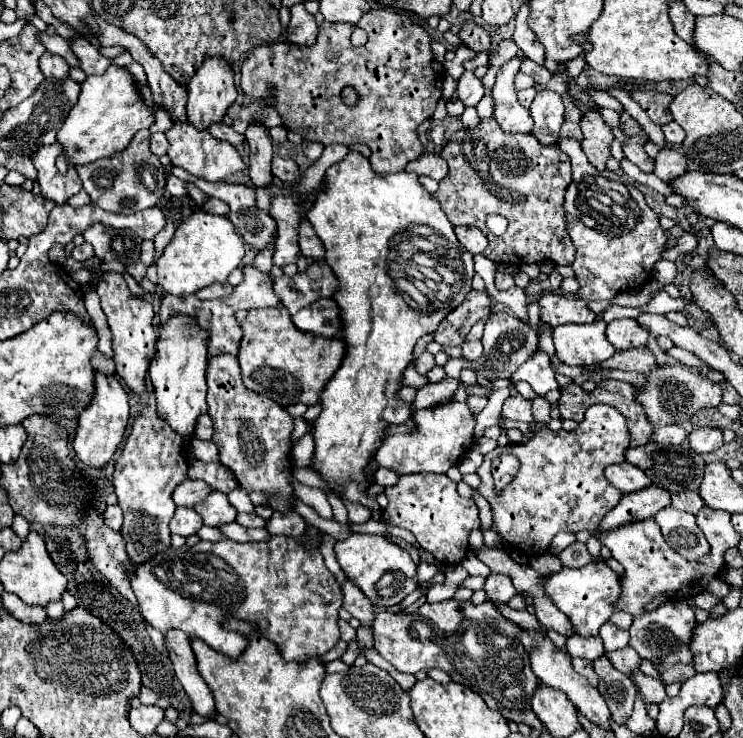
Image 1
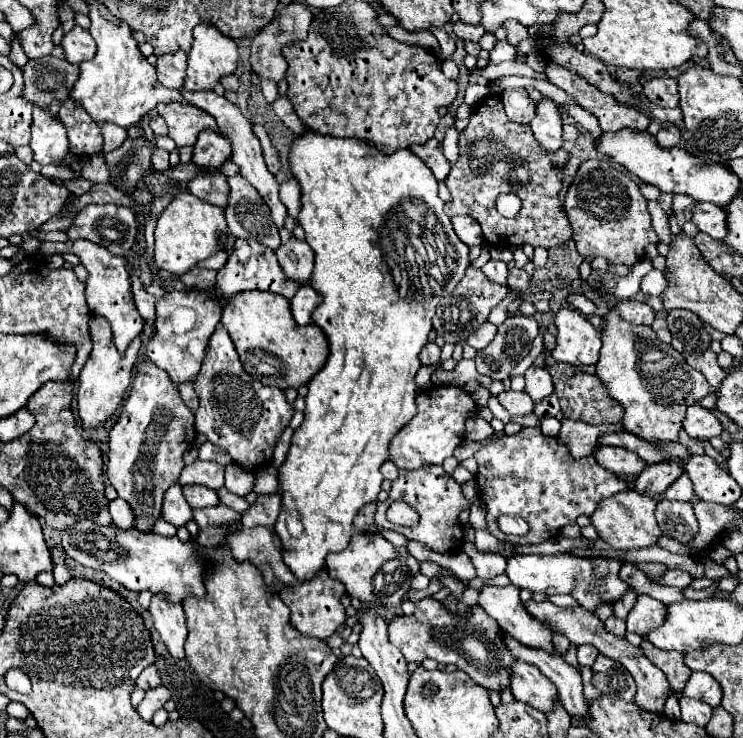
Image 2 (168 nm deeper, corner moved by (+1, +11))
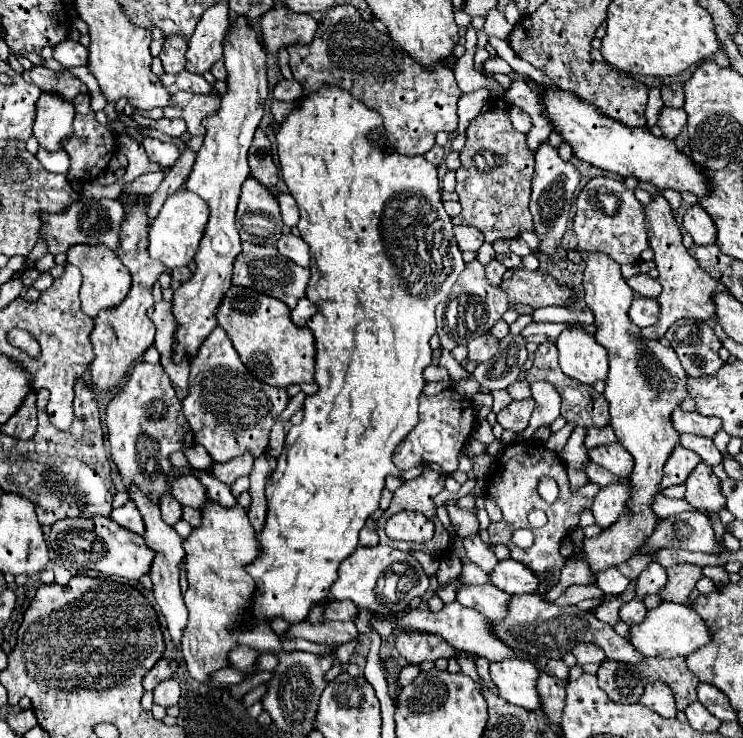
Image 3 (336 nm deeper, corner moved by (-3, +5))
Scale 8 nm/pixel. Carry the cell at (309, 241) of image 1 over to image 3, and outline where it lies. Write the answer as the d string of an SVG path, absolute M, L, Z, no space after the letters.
M153 172L153 174L145 174L145 176L139 176L135 182L131 182L129 186L123 188L123 192L135 196L135 194L143 194L143 196L151 196L159 184L165 180L167 172Z

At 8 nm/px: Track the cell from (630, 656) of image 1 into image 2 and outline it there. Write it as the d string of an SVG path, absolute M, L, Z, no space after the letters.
M609 616L605 620L605 630L615 634L615 636L625 636L625 620L619 620L615 616Z

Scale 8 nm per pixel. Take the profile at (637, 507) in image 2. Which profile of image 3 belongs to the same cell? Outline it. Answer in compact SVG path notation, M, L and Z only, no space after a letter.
M617 484L617 486L605 486L601 488L601 492L597 494L595 502L593 502L593 516L595 522L607 530L611 528L615 522L619 522L623 516L627 516L629 510L629 490L625 490L625 486Z

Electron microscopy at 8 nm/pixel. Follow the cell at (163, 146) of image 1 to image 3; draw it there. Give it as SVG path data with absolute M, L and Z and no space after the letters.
M161 118L161 120L153 120L151 126L165 132L165 134L169 134L169 136L181 136L185 132L185 122L181 122L181 120Z

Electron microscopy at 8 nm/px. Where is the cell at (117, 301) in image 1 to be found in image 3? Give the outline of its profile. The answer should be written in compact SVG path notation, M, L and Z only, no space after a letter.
M87 244L71 246L67 252L67 262L77 266L83 274L83 288L79 292L79 298L81 298L83 312L91 318L95 318L95 314L105 308L119 306L131 290L129 270L125 270L125 266L119 262L117 254L111 252L107 246L87 246Z

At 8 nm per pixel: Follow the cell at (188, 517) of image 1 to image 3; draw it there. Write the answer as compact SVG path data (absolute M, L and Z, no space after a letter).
M165 492L165 494L161 496L159 508L161 508L161 518L163 518L169 526L175 526L175 524L181 520L181 516L183 516L183 508L181 508L181 504L177 502L177 498L173 498L171 492Z

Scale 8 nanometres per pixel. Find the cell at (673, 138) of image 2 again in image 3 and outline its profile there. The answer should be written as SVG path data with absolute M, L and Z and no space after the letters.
M663 108L661 118L657 122L657 126L663 132L663 136L669 138L669 140L675 140L685 124L687 124L685 110L675 110L675 108Z

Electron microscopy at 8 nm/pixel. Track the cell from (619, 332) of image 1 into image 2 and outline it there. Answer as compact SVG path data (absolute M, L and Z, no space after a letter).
M619 300L615 304L615 308L621 312L621 318L633 324L651 324L653 322L653 308L647 302L639 302L639 300Z

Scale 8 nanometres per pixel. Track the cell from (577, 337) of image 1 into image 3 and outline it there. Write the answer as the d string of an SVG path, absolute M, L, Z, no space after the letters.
M567 328L555 344L559 348L559 368L567 376L583 384L595 384L607 378L607 350L597 346L593 334L583 328Z

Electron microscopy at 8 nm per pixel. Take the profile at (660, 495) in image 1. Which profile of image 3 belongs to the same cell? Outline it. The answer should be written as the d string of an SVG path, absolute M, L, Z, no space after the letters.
M677 446L663 468L663 480L659 484L659 490L665 490L675 484L683 484L699 462L701 462L701 458L695 452L683 448L683 446Z

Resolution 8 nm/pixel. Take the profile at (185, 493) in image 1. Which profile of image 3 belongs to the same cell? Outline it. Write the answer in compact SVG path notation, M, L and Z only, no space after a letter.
M243 454L239 458L229 460L227 464L213 464L211 466L211 474L221 480L223 484L231 486L237 478L241 476L249 476L251 474L251 466L253 466L253 456L251 454Z

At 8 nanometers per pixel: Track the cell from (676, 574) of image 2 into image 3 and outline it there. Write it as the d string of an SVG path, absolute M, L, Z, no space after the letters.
M649 564L639 578L635 580L635 598L645 598L649 594L657 594L667 584L667 572L659 564Z

